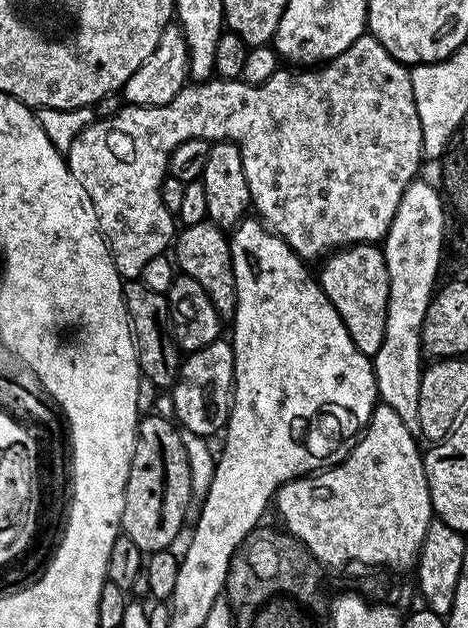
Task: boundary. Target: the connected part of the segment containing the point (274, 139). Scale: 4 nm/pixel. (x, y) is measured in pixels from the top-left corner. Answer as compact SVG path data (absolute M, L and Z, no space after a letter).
M363 35L356 39L356 43L352 43L352 47L348 47L348 51L344 51L338 57L332 58L330 61L325 62L321 67L306 67L301 71L294 71L298 73L289 73L289 68L282 67L279 68L277 73L272 75L272 79L268 79L268 83L263 85L249 85L247 81L237 80L237 81L224 81L221 79L211 79L201 83L188 83L183 87L182 90L176 95L176 99L172 99L168 103L164 103L160 107L144 107L143 105L126 105L122 107L119 113L114 113L111 117L106 117L103 119L96 119L88 127L84 127L84 131L80 131L80 135L76 135L76 139L72 139L72 147L65 150L64 156L66 159L67 167L72 171L72 175L76 179L76 183L80 183L80 187L84 187L86 192L86 198L92 203L94 208L94 214L98 220L98 229L102 232L102 236L106 238L107 245L110 246L110 254L114 260L114 266L118 268L118 275L123 279L138 279L141 278L142 272L144 271L144 266L151 259L156 259L157 257L163 256L171 248L172 242L176 237L176 217L168 211L168 207L162 205L162 200L160 199L160 187L162 186L162 180L168 176L168 170L170 168L170 156L172 151L176 151L176 147L180 147L180 143L184 143L188 139L204 139L208 142L216 141L232 141L238 146L242 151L242 158L244 159L244 175L248 179L248 191L250 192L250 203L253 212L256 214L257 220L261 221L271 233L275 233L278 237L283 237L288 243L288 247L292 247L292 251L298 257L301 257L303 261L307 263L313 263L314 260L317 262L319 259L325 258L327 255L343 248L352 245L364 245L367 243L378 243L385 238L388 227L392 223L392 219L396 215L396 207L400 207L400 199L404 195L407 185L411 185L414 180L419 176L418 168L424 164L424 158L422 155L422 136L420 135L420 115L416 115L416 99L412 95L412 79L410 78L410 69L405 65L401 65L396 59L392 59L392 55L388 55L388 51L384 51L384 47L376 40L376 38Z

